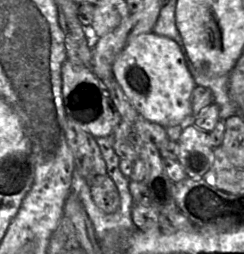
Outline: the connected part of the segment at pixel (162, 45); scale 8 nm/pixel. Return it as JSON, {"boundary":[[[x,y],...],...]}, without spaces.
{"boundary":[[[153,32],[140,34],[118,54],[112,70],[127,99],[143,118],[164,128],[184,126],[192,120],[191,94],[197,85],[184,50],[174,40]]]}

